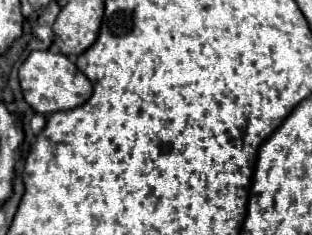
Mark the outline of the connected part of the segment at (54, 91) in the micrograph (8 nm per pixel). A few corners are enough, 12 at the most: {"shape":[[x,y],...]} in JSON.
{"shape":[[32,51],[18,71],[42,115],[74,109],[92,83],[62,53]]}

